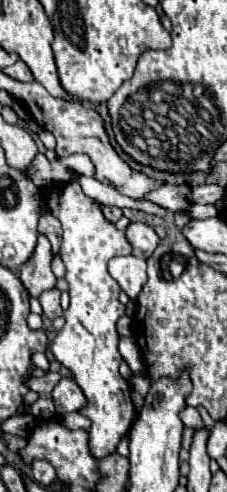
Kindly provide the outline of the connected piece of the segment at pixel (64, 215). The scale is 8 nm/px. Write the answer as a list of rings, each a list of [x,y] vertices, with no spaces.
[[[74,171],[74,179],[54,187],[46,193],[44,203],[48,211],[62,223],[64,237],[60,247],[60,259],[66,267],[66,281],[70,285],[70,307],[64,311],[66,325],[56,333],[50,349],[54,357],[70,369],[74,381],[84,391],[88,407],[80,413],[92,421],[90,427],[90,449],[96,459],[104,459],[108,453],[114,453],[120,439],[130,431],[136,409],[130,399],[130,385],[120,375],[118,367],[122,357],[118,353],[118,331],[116,321],[124,315],[124,305],[118,301],[120,285],[108,273],[108,261],[116,255],[130,255],[132,245],[124,237],[124,231],[118,231],[110,223],[100,203],[82,193],[80,183],[76,181],[80,173]]]

